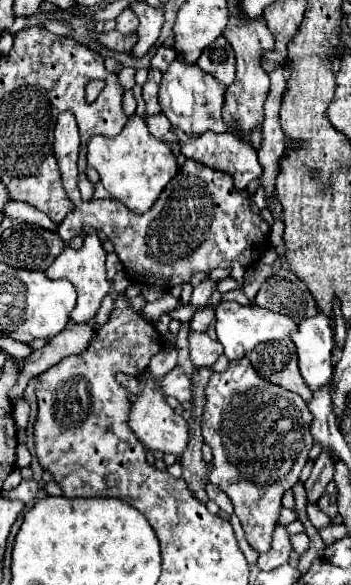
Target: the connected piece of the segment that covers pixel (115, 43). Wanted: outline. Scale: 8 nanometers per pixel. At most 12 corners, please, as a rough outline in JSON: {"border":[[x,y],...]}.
{"border":[[117,30],[97,34],[97,42],[115,52],[127,52],[137,34],[123,36]]}

